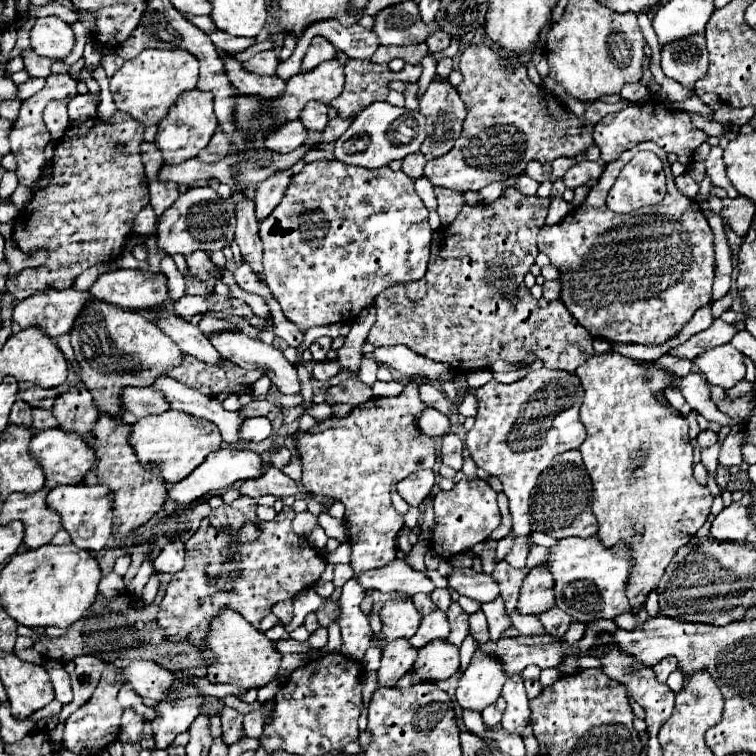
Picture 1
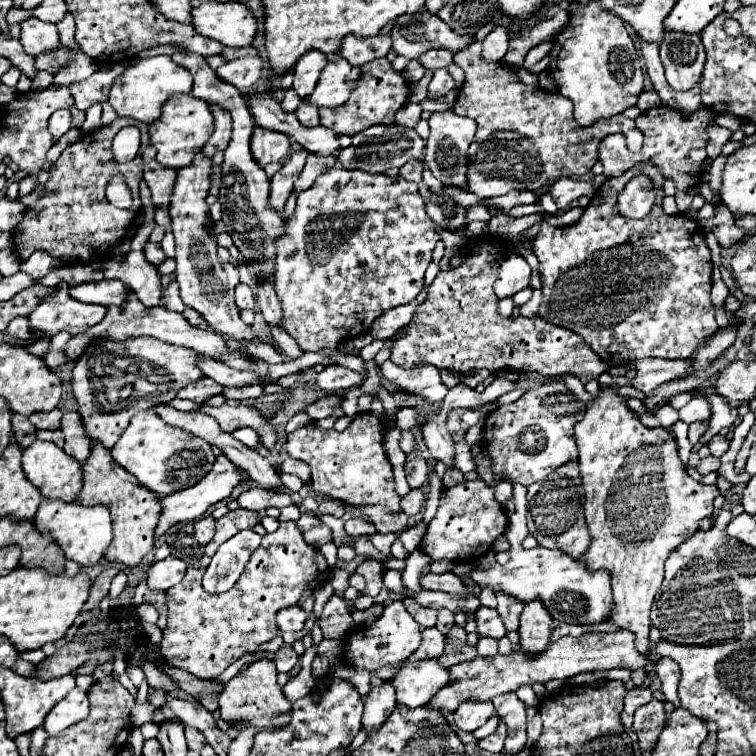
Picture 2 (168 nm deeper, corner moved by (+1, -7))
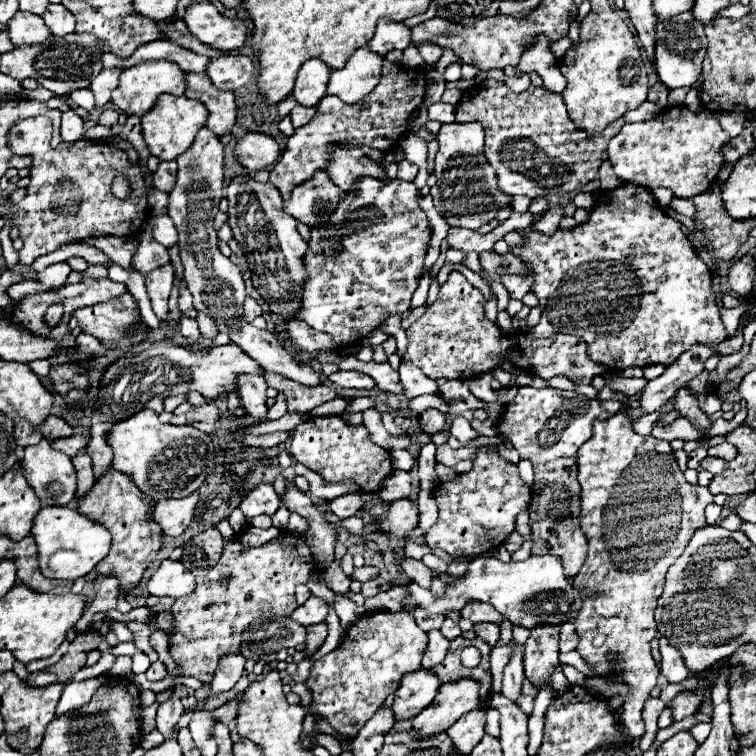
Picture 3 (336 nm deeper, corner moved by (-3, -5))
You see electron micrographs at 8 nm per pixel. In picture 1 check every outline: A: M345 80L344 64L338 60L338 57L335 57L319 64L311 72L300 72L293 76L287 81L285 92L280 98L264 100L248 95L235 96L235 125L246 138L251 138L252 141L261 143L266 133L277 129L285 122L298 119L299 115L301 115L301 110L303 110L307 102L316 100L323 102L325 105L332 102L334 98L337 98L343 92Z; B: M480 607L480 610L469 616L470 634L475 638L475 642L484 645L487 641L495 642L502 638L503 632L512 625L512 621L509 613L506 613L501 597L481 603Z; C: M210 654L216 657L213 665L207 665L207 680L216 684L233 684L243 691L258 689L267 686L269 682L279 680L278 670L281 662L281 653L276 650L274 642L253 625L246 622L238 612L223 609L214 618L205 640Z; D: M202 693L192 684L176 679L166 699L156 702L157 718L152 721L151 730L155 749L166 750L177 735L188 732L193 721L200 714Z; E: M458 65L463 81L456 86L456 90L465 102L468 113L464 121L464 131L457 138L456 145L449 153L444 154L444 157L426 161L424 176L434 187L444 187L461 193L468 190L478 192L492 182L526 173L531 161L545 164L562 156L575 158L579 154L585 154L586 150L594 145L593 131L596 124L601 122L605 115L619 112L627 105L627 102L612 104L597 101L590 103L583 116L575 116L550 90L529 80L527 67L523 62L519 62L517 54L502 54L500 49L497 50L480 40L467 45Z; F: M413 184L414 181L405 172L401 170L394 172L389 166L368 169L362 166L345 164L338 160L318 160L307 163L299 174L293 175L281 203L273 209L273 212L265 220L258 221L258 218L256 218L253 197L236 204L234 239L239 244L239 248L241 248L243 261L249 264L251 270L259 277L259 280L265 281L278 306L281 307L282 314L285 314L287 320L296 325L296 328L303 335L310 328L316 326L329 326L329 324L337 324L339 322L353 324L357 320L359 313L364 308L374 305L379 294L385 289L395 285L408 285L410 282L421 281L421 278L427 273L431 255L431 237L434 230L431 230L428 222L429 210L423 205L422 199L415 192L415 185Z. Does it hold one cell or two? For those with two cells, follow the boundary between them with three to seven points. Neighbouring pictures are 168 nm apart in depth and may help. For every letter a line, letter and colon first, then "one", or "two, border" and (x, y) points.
A: one
B: two, border (481, 609), (487, 622), (490, 639)
C: one
D: one
E: one
F: two, border (260, 221), (258, 235), (263, 250), (261, 260), (264, 280)

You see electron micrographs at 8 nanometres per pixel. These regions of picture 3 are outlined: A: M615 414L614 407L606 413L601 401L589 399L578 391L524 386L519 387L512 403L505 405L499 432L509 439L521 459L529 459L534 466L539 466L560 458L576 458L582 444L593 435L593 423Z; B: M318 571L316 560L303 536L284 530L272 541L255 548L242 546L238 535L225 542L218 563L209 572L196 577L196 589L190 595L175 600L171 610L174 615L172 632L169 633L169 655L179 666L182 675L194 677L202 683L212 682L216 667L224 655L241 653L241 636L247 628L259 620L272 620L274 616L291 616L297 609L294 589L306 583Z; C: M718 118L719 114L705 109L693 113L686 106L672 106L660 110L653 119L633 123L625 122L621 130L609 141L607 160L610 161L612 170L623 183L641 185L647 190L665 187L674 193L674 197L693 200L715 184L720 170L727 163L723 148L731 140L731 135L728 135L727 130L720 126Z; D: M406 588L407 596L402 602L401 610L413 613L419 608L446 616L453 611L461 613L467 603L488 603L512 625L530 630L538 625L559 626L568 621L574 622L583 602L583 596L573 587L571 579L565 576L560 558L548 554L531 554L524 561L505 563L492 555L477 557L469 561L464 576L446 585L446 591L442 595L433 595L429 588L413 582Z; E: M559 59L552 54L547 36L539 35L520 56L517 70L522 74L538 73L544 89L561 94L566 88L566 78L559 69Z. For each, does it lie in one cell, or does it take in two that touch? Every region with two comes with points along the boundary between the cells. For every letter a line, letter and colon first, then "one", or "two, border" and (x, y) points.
A: one
B: one
C: one
D: one
E: one

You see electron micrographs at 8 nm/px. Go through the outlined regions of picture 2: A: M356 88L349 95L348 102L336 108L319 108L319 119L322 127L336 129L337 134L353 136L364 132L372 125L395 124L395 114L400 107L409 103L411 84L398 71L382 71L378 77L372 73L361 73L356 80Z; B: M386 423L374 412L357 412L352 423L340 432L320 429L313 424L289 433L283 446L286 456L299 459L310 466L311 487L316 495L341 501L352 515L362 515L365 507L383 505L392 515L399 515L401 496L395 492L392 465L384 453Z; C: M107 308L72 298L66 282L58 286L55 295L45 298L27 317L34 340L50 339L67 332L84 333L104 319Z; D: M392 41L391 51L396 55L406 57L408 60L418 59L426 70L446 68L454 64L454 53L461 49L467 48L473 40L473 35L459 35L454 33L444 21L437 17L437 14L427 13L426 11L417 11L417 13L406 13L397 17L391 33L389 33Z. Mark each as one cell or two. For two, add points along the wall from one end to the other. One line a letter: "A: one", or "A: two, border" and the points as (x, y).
A: one
B: one
C: one
D: two, border (453, 53), (447, 48), (430, 48), (417, 58)

